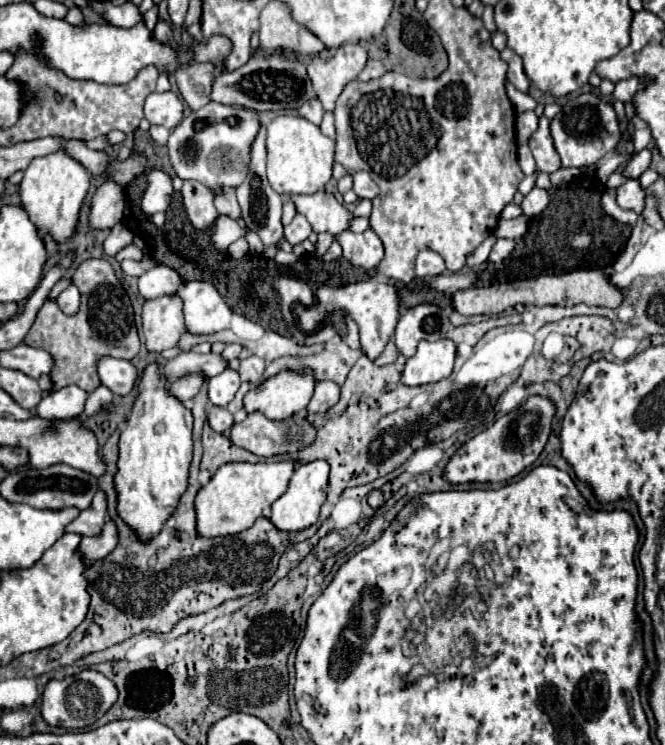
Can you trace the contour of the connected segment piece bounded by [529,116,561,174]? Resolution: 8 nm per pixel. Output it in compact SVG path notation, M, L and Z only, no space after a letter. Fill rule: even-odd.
M545 116L539 118L539 128L529 138L529 148L531 148L533 156L535 156L537 170L551 174L551 172L561 168L559 154L555 152L555 146L553 146L551 134L549 134L549 120Z

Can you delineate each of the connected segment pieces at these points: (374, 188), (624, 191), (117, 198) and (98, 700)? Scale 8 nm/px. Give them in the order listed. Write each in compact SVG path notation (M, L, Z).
M357 172L353 174L353 190L359 198L365 198L365 200L373 200L375 196L379 196L379 186L371 180L371 176L367 172Z
M629 178L623 186L617 188L617 204L625 210L633 210L633 212L641 212L643 204L645 204L645 192L639 186L639 180Z
M105 180L105 184L93 196L89 222L93 228L113 228L115 224L121 222L123 208L125 208L123 190L115 182Z
M83 670L77 676L67 676L63 680L51 680L43 690L41 714L49 726L59 728L85 728L95 724L117 700L115 684L95 670Z

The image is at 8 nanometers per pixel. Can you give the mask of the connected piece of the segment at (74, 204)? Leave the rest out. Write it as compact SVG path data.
M55 152L45 158L35 158L25 170L25 178L21 182L21 202L25 212L35 222L39 236L51 236L57 244L67 242L77 232L79 210L89 190L89 174L77 162L71 160L65 152Z

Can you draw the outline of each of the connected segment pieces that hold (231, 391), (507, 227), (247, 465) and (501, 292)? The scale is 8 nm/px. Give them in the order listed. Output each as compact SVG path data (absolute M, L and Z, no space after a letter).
M227 368L227 370L221 372L219 376L209 378L207 384L209 384L209 390L207 390L209 402L211 402L213 406L227 406L227 404L233 400L235 392L239 390L241 380L239 380L239 374L237 374L235 370L229 370L229 368Z
M519 216L513 220L499 220L497 228L495 228L495 236L497 238L521 238L527 232L527 216Z
M293 460L285 462L227 462L223 464L213 478L201 486L195 496L197 512L197 536L217 538L217 536L235 536L255 524L257 518L267 516L271 504L287 490L287 484L293 474Z
M573 270L567 274L543 274L535 278L515 280L515 282L493 283L490 286L474 286L465 290L457 290L451 294L453 308L463 316L473 314L489 314L497 316L515 304L535 304L535 306L605 306L617 308L623 302L623 292L615 288L601 270Z

